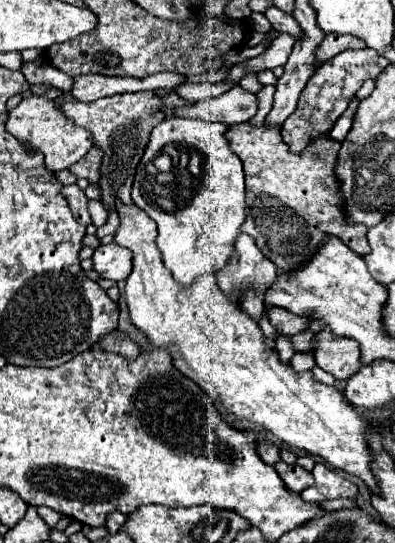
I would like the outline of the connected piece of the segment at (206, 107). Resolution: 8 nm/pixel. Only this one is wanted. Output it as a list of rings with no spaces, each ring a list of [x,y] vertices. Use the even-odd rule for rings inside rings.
[[[236,84],[228,92],[220,94],[218,98],[206,98],[206,100],[198,100],[188,106],[176,108],[174,116],[200,118],[200,120],[222,122],[222,124],[240,124],[240,122],[252,120],[256,110],[258,110],[256,96]]]

